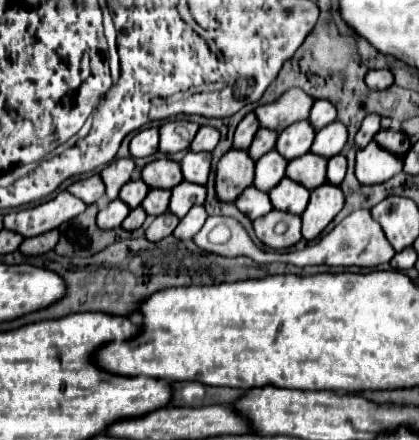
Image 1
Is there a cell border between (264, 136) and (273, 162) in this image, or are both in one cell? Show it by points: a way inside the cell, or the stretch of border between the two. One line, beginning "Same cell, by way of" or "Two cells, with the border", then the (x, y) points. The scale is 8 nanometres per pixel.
Two cells, with the border (256, 161), (259, 160), (259, 158), (262, 158), (264, 155), (267, 155), (271, 150), (275, 149)

